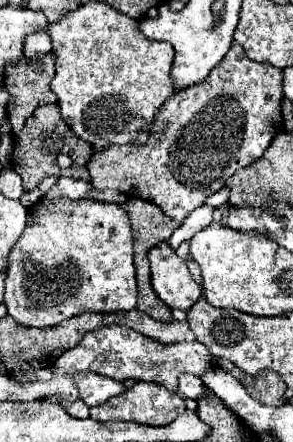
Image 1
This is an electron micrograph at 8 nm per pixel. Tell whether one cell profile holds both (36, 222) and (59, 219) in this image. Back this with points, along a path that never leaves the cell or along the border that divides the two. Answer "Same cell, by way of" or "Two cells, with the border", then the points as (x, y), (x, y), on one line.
Same cell, by way of (46, 218)

